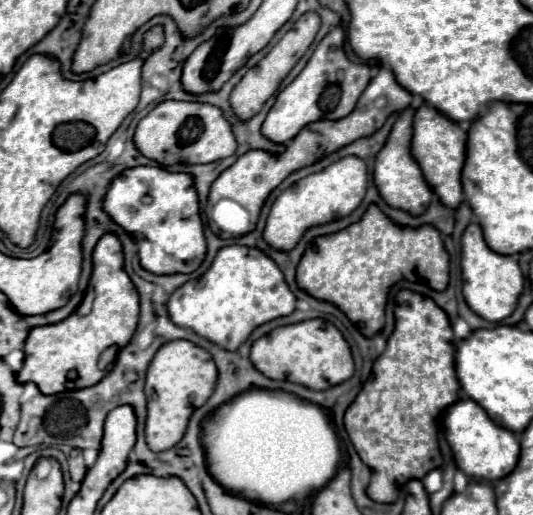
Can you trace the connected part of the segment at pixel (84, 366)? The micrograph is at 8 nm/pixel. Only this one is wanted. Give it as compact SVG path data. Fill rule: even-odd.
M104 234L92 254L94 270L90 286L96 290L94 306L88 316L82 318L64 318L62 322L36 326L30 330L30 338L24 344L26 360L18 372L18 382L38 384L42 394L58 394L66 390L66 382L74 382L76 388L94 386L104 378L104 372L98 370L98 356L108 346L126 346L136 330L140 298L130 276L124 270L124 252L116 234Z

